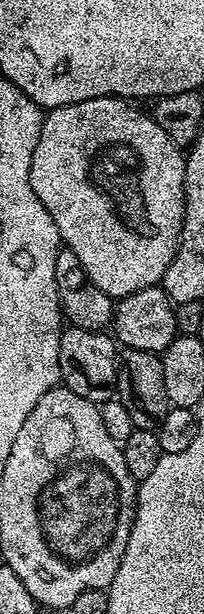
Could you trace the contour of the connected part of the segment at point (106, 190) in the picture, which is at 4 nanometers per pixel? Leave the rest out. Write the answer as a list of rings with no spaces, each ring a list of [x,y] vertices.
[[[116,96],[92,98],[79,104],[57,106],[45,114],[39,144],[31,156],[31,188],[51,212],[62,243],[75,252],[86,279],[95,288],[120,300],[160,283],[181,239],[185,215],[185,154],[155,124],[148,113],[136,110],[132,101]]]

